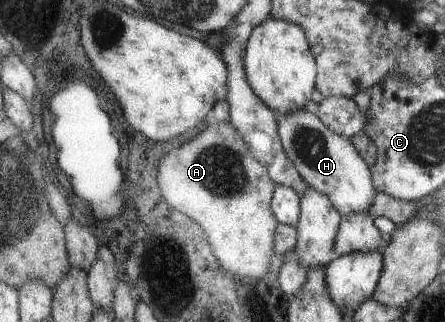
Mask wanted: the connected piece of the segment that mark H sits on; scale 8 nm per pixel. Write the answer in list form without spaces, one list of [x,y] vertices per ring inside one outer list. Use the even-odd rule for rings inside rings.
[[[304,109],[279,117],[278,123],[288,157],[296,164],[296,169],[310,187],[328,195],[332,205],[343,216],[370,212],[379,191],[372,181],[371,166],[363,155],[360,155],[351,138],[338,135],[320,119],[320,116],[308,114]]]

